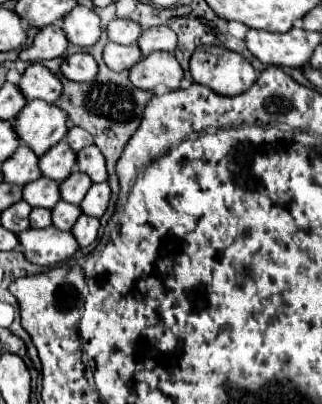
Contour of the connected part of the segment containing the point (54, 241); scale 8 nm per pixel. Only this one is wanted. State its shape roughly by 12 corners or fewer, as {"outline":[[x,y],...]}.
{"outline":[[55,227],[27,229],[19,243],[31,263],[69,259],[77,239]]}

